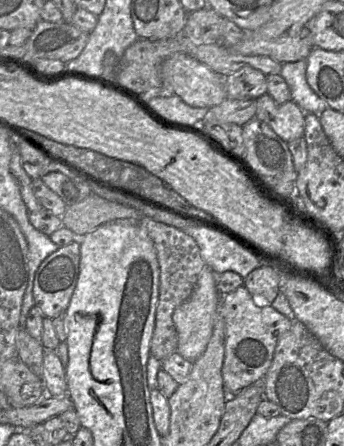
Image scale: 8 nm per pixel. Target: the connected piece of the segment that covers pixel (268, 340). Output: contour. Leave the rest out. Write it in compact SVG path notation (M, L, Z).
M244 284L222 296L221 314L225 323L222 378L227 394L232 396L251 384L262 383L272 364L279 339L290 330L295 320L287 318L272 305L255 299Z

